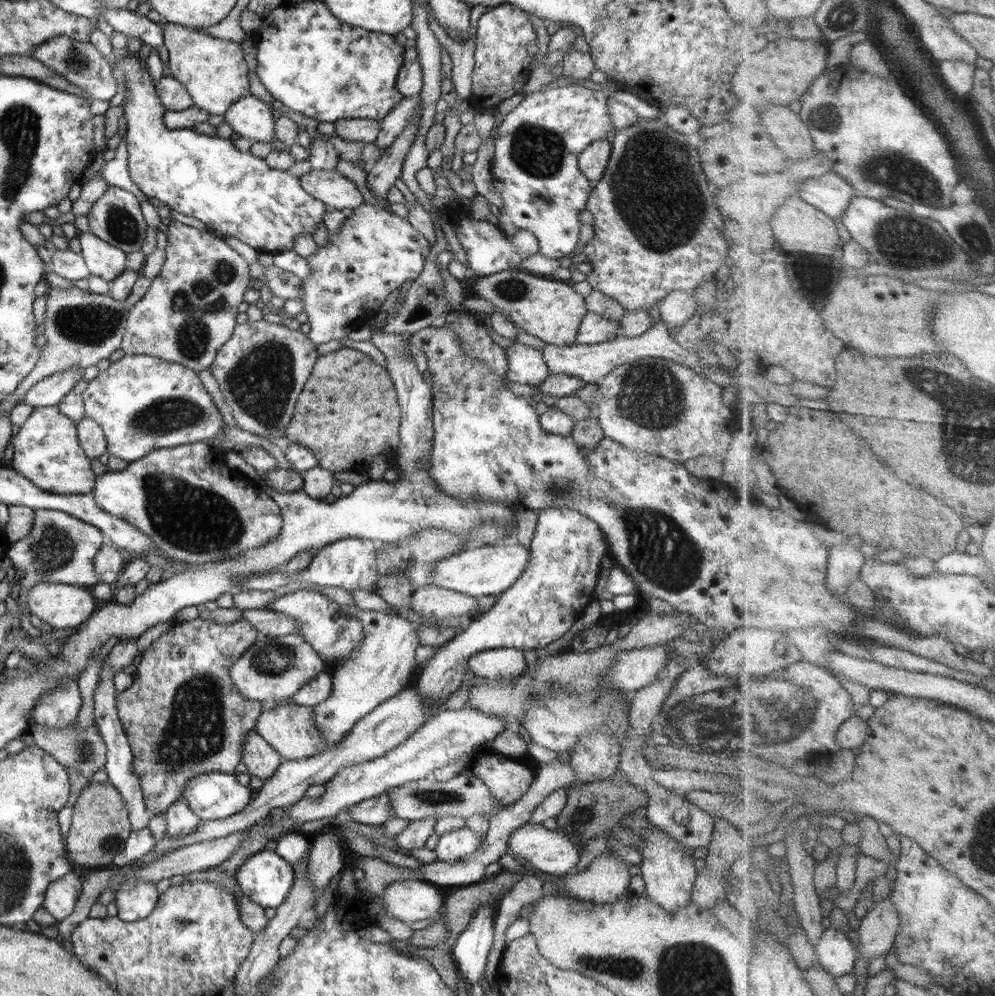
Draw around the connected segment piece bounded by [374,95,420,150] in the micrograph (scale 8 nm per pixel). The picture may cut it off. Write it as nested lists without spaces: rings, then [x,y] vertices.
[[[419,96],[404,97],[396,106],[390,109],[390,112],[379,120],[380,132],[375,140],[376,146],[386,148],[390,146],[400,133],[407,127],[417,104],[419,104]]]

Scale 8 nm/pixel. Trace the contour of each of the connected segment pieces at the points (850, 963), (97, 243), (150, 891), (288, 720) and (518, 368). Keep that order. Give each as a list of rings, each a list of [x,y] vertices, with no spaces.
[[[828,928],[827,932],[822,937],[820,945],[818,945],[817,954],[821,958],[821,963],[826,967],[826,970],[835,977],[844,976],[844,974],[853,973],[856,970],[856,962],[858,962],[859,948],[854,946],[852,938],[836,928]]]
[[[92,233],[77,234],[80,242],[80,252],[84,258],[89,272],[94,276],[100,276],[108,282],[120,276],[126,269],[126,253],[115,246],[104,242]]]
[[[142,878],[126,880],[115,895],[117,918],[126,922],[145,920],[156,909],[160,897],[157,884]]]
[[[299,704],[275,706],[274,709],[262,712],[255,724],[255,731],[262,736],[283,760],[304,760],[322,754],[327,749],[327,742],[315,725],[313,707]]]
[[[514,341],[504,349],[507,356],[505,378],[514,383],[532,387],[542,386],[542,382],[550,372],[541,350],[536,350],[518,341]]]

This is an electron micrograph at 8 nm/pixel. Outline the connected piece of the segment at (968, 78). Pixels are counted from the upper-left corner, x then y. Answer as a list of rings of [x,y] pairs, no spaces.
[[[946,60],[939,63],[940,72],[950,90],[957,96],[971,96],[976,80],[976,65],[962,60]]]

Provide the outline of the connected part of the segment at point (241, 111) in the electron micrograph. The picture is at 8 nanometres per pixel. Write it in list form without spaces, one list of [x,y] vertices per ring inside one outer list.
[[[250,94],[231,104],[223,117],[225,123],[241,137],[271,144],[277,140],[274,134],[275,120],[271,112],[270,105]]]

